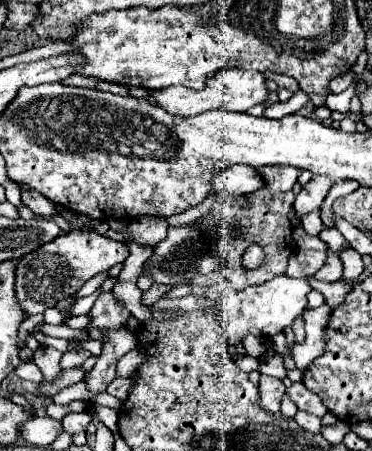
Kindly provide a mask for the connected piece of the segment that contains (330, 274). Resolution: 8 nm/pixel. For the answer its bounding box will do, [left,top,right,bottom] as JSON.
[314,255,342,281]

